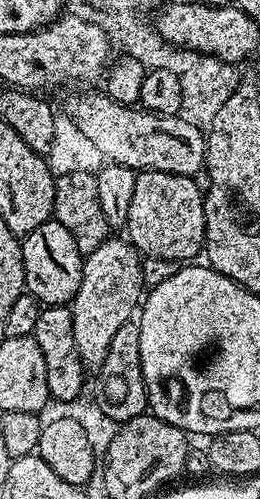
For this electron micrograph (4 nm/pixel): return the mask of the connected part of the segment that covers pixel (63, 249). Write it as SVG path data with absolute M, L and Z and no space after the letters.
M51 217L44 225L25 235L21 245L26 291L36 296L38 302L43 305L69 304L80 289L84 260L80 249L76 249L76 241L72 241L72 233L68 233L64 225L60 225L57 219Z

